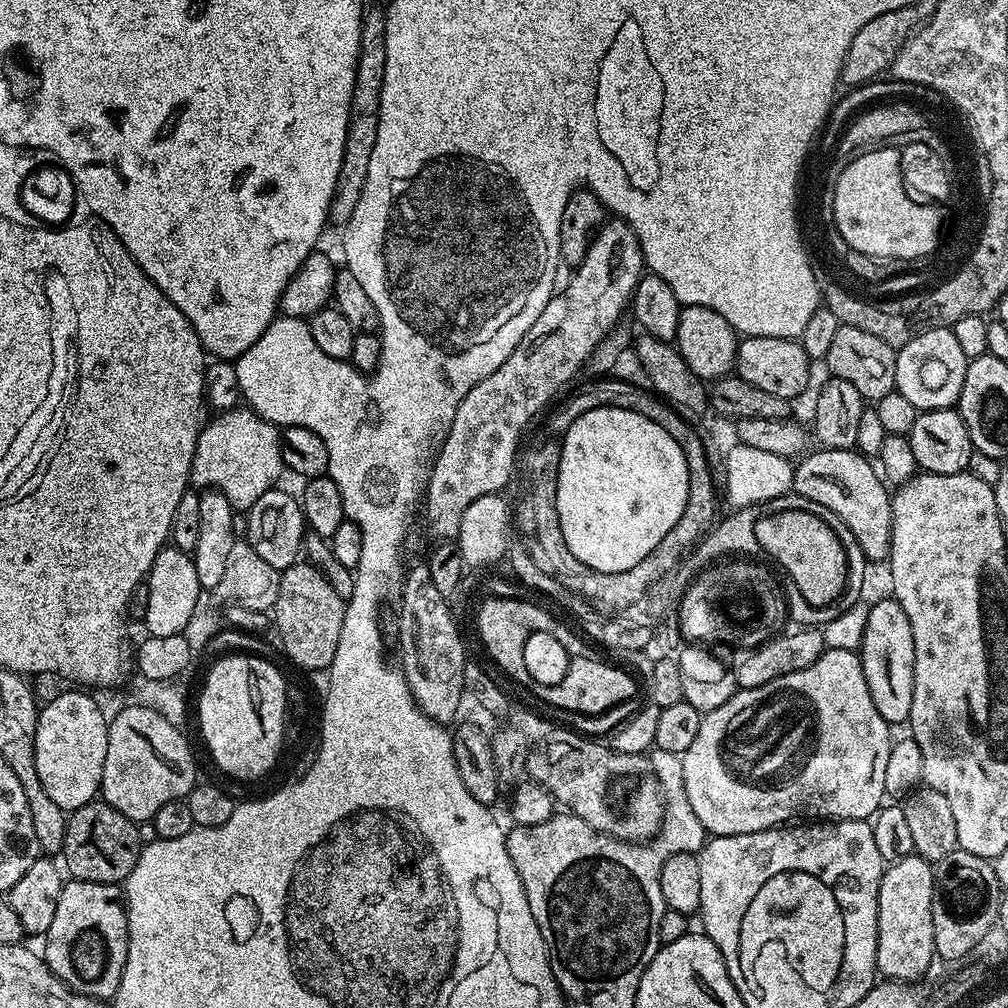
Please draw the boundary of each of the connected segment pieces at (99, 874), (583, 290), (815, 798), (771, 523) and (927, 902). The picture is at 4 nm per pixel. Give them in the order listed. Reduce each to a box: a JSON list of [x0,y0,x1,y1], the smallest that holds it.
[[62,798,142,885],[422,219,646,542],[682,647,894,836],[756,506,849,603],[876,855,936,982]]

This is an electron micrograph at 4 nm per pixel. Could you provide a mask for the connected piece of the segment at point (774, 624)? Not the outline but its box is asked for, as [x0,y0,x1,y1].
[677,556,790,648]

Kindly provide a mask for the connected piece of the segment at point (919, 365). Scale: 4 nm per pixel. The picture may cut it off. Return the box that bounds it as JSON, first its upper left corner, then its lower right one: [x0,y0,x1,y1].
[896,327,968,410]

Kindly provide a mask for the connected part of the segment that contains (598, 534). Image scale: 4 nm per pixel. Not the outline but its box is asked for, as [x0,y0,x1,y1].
[556,409,690,572]

